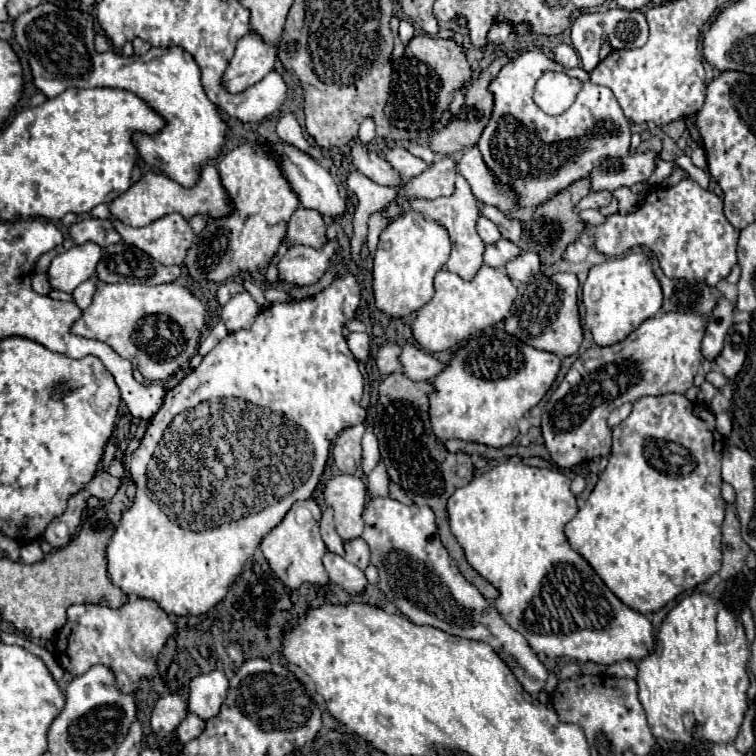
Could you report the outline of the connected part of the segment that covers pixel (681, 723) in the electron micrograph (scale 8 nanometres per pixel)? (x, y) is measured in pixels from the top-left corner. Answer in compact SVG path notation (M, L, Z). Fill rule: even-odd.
M692 592L690 596L682 598L662 620L656 634L654 652L638 662L638 696L646 710L652 734L656 738L680 740L686 744L700 744L702 740L726 744L734 740L748 710L748 656L750 648L744 626L734 610L730 610L722 600L710 598L706 592Z

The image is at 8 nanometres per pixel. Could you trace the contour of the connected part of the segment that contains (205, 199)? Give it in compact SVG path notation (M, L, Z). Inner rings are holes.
M204 164L200 168L198 182L192 188L180 186L178 182L174 182L172 178L168 178L162 172L146 172L124 194L120 194L116 200L112 200L108 204L108 208L110 208L112 218L120 220L126 226L146 226L172 212L180 212L186 218L194 216L196 212L200 212L204 216L214 216L214 218L222 218L222 216L230 214L230 202L226 198L226 190L222 190L218 170L212 164Z

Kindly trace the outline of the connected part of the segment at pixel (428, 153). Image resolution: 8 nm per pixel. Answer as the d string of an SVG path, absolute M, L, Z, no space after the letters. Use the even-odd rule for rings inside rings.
M404 142L404 148L408 148L414 156L418 156L418 158L422 158L424 162L428 162L428 164L432 164L434 160L436 160L436 154L428 148L428 146L422 146L422 144L418 144L418 146L414 146L412 142Z

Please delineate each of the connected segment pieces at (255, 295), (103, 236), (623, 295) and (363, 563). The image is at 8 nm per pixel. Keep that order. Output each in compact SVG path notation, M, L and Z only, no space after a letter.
M244 280L243 286L246 291L250 293L250 295L260 308L270 306L270 303L265 298L264 291L260 287L255 285L251 280Z
M84 218L84 220L76 222L74 226L70 226L70 236L74 238L76 244L94 242L98 246L110 246L110 244L118 244L122 240L110 218L108 220Z
M640 252L622 258L608 258L594 266L582 286L582 304L586 308L584 324L590 330L594 344L612 346L622 342L644 320L656 316L662 308L662 288L652 272L650 258Z
M352 538L344 542L344 558L364 570L370 564L370 548L362 538Z

